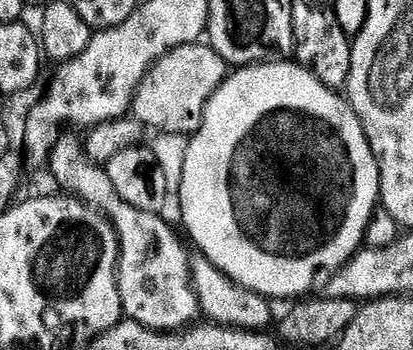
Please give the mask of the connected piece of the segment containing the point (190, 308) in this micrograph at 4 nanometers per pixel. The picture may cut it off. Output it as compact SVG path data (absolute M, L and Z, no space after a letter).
M60 134L51 154L49 172L59 186L56 188L103 212L115 226L119 235L117 278L124 316L154 331L181 331L184 327L192 326L200 318L201 312L195 291L191 288L193 255L187 252L188 244L184 236L179 236L163 220L162 214L145 213L123 202L117 189L113 189L113 181L109 181L106 170L88 157L84 140L75 135L78 134Z

